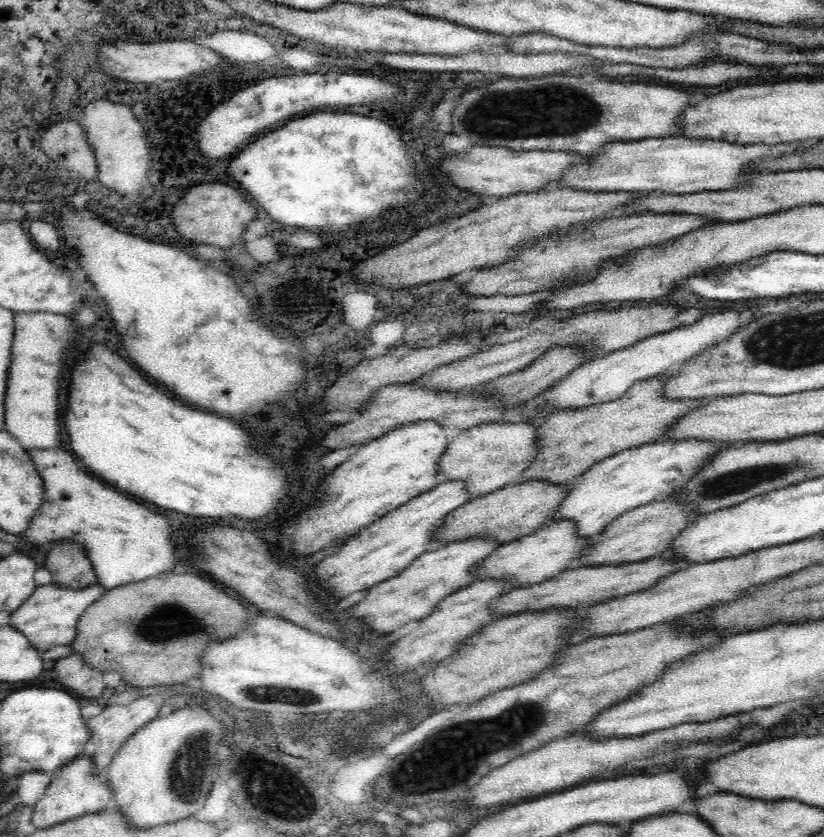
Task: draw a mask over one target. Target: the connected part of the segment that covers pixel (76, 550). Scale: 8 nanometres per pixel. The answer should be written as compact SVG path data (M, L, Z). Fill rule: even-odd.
M64 539L51 543L44 566L53 574L54 584L67 588L86 588L98 581L96 569L82 543Z

